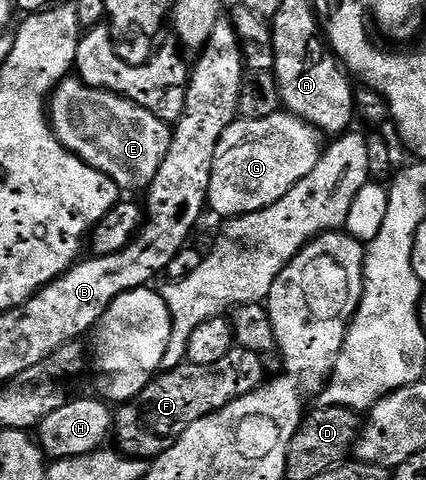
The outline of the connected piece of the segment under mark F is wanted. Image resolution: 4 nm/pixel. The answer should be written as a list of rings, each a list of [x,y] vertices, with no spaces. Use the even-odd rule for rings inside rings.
[[[235,347],[220,359],[220,363],[208,363],[207,365],[192,365],[183,363],[174,369],[159,372],[153,381],[149,381],[131,401],[119,404],[114,413],[113,436],[118,437],[117,448],[127,457],[135,459],[153,459],[162,453],[166,453],[178,442],[180,435],[192,427],[200,419],[220,411],[228,403],[232,403],[237,397],[248,395],[254,389],[258,389],[267,380],[266,369],[262,366],[263,354],[256,351],[248,351],[241,347]]]

